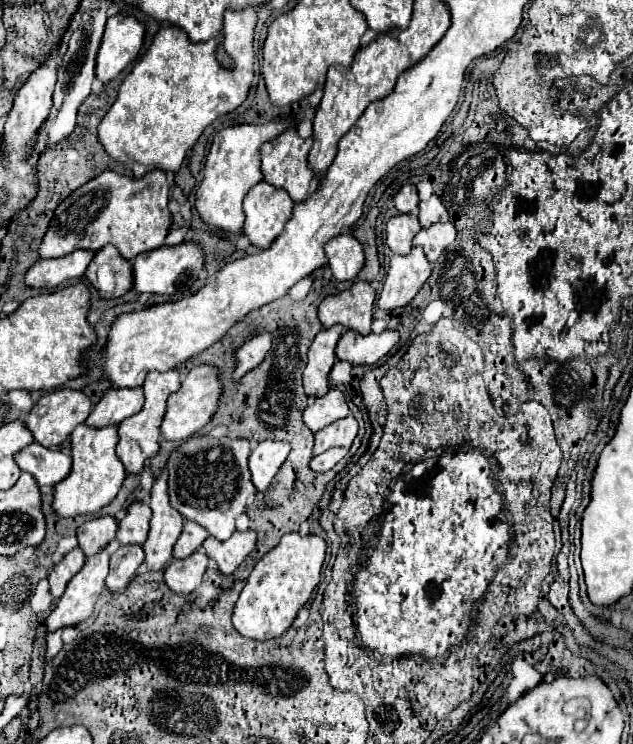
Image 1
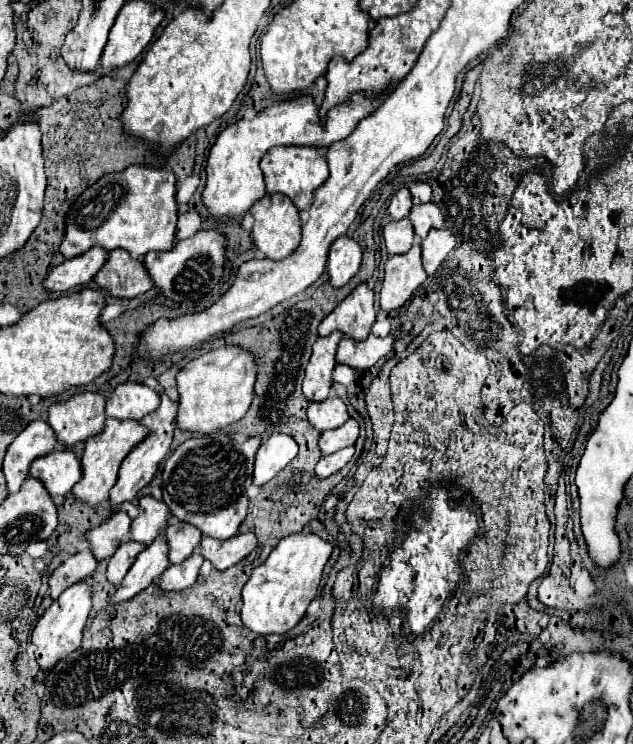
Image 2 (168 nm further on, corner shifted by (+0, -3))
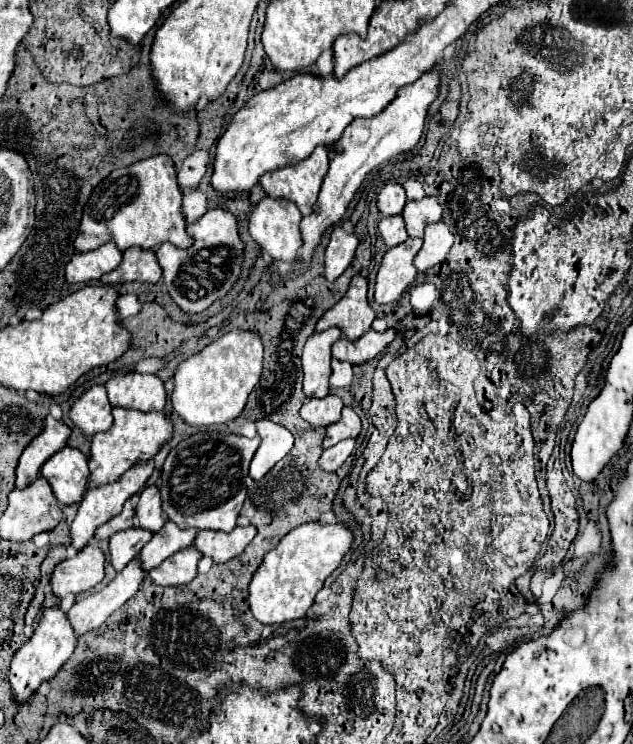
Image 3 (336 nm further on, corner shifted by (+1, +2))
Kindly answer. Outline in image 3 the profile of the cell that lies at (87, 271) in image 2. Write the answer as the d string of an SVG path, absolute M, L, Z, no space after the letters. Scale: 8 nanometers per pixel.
M105 243L99 249L75 253L65 269L67 283L85 283L95 281L101 275L113 271L121 263L123 253L113 243Z

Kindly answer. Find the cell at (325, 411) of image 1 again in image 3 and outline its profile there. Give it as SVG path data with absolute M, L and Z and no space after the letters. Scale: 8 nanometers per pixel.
M327 395L323 399L307 399L301 407L301 417L313 427L327 427L341 419L343 401L337 395Z

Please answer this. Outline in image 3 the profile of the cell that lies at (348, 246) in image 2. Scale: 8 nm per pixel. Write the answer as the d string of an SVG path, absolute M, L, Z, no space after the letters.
M335 227L331 233L331 241L325 249L325 279L335 281L341 273L351 265L355 257L355 249L359 239L355 235L345 233L341 227Z

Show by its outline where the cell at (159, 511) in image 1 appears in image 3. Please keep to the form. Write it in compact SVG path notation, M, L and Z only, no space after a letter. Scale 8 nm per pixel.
M131 559L123 571L117 573L117 577L103 587L97 593L91 593L89 597L79 599L69 611L67 617L75 629L77 635L83 635L91 629L97 629L105 623L105 619L123 607L137 591L141 581L145 579L145 569L141 569L141 561Z

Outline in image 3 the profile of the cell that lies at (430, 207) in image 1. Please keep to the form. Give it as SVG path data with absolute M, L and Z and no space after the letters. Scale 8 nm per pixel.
M425 197L423 201L409 201L403 209L409 237L423 237L425 225L441 221L441 215L443 209L435 197Z

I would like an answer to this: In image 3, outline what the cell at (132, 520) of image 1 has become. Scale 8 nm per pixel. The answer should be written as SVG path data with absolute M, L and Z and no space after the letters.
M145 487L139 495L139 503L135 507L135 515L141 529L147 529L151 533L157 533L163 525L163 511L161 511L161 499L157 487Z

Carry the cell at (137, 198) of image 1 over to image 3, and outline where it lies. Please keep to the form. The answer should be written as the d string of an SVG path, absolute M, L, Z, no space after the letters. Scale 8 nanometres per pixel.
M157 155L137 161L125 169L115 169L93 189L83 209L79 235L75 237L73 247L77 251L91 251L113 241L121 251L129 247L155 249L161 243L187 249L193 241L185 227L187 225L181 215L181 189L177 185L173 161L167 155Z

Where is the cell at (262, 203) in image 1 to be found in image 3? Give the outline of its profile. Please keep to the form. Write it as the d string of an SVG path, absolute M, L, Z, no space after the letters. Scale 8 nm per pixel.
M263 197L251 217L249 217L249 233L251 237L261 245L263 251L267 251L273 259L293 263L297 259L297 249L301 247L301 233L299 233L299 223L301 223L301 211L297 205L289 199L271 199Z

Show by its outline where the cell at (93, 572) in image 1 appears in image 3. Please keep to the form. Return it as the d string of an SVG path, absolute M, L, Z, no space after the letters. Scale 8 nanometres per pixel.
M59 605L43 609L41 621L37 623L33 637L17 649L17 653L11 661L9 681L11 681L11 689L17 697L17 701L19 703L27 701L31 697L31 693L37 691L41 681L49 681L51 677L55 677L55 673L61 669L61 665L73 655L75 645L77 645L77 635L73 633L73 627L69 625L67 613Z

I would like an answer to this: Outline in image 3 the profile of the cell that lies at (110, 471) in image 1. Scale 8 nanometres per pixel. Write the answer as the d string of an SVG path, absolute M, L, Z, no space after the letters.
M113 409L113 427L109 431L97 433L91 439L91 459L95 459L95 469L91 469L91 481L101 487L115 483L121 473L125 473L139 459L151 459L161 445L171 439L171 421L165 413L143 413L133 409Z

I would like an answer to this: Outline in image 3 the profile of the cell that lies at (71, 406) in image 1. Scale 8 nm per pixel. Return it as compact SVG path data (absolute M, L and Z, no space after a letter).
M93 385L87 389L71 407L69 417L75 427L79 427L85 435L95 435L113 425L111 405L107 401L107 391L103 385Z

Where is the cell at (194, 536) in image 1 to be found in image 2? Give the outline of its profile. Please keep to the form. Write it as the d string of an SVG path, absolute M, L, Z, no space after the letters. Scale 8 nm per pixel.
M182 522L166 526L166 544L168 544L168 562L180 564L184 562L202 540L202 532L194 526L186 526Z

